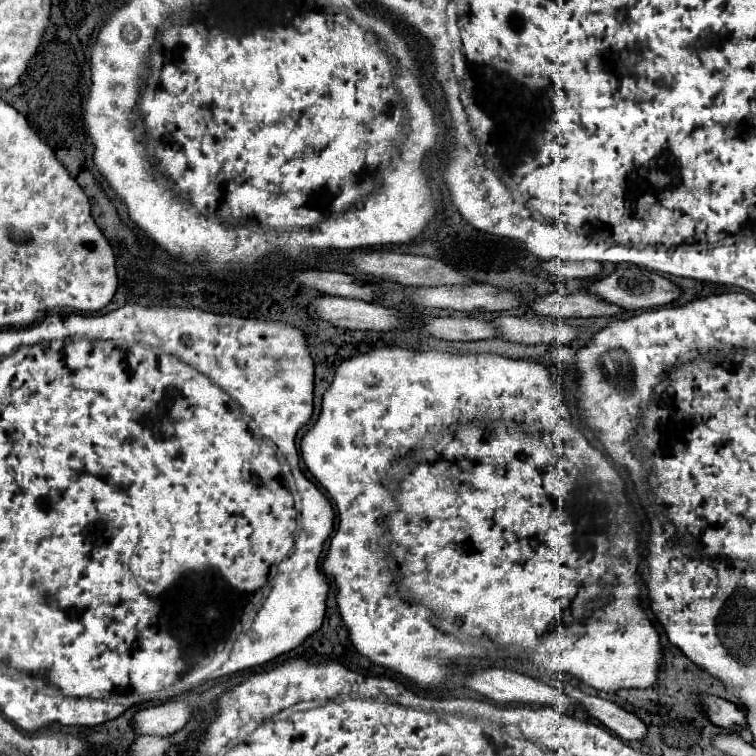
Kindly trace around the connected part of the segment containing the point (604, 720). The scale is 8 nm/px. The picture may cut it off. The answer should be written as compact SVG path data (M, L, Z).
M549 680L551 686L559 688L563 694L569 694L577 700L583 702L585 710L589 712L589 716L601 720L601 724L605 724L609 730L617 732L623 740L645 740L647 738L647 726L641 718L637 718L635 714L623 710L619 704L611 702L611 700L603 700L599 696L589 696L583 694L579 688L567 684L567 680Z

